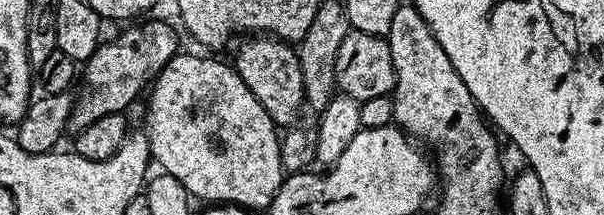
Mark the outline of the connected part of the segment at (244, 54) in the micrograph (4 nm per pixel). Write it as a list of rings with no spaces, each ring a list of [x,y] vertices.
[[[250,35],[238,49],[238,54],[232,59],[232,66],[240,75],[240,79],[248,85],[248,90],[260,101],[268,115],[278,127],[290,127],[303,116],[304,113],[304,79],[300,75],[300,59],[297,48],[293,44],[278,40],[269,35]]]

